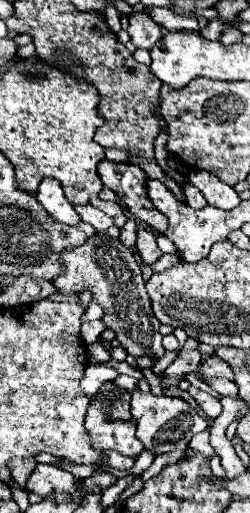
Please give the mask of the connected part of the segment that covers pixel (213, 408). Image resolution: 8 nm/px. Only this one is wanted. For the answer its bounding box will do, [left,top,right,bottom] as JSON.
[189,386,221,420]

